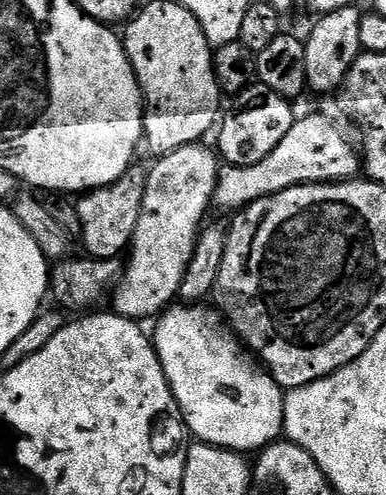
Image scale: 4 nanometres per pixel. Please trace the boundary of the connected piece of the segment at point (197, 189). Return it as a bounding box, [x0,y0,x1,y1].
[111,144,219,320]

